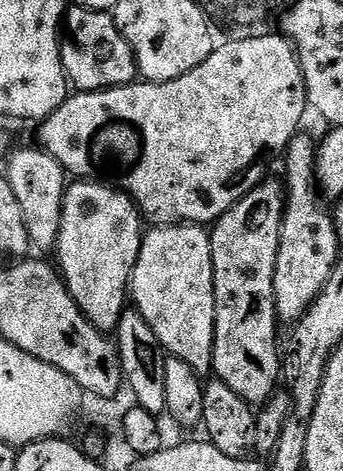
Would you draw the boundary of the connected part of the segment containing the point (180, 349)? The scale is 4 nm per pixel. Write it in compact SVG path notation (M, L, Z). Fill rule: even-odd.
M201 224L159 226L142 237L139 260L131 279L131 302L137 305L142 319L153 329L156 341L162 342L174 358L182 358L198 374L205 376L213 368L213 337L217 305L215 304L215 272L213 271L213 239Z

